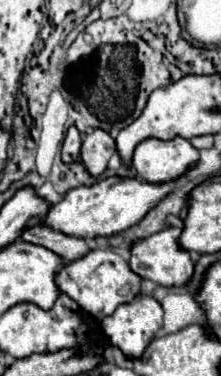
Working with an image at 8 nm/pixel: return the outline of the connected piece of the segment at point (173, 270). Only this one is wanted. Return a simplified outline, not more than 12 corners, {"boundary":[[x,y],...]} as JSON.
{"boundary":[[181,228],[135,242],[131,270],[161,286],[185,286],[195,262]]}

